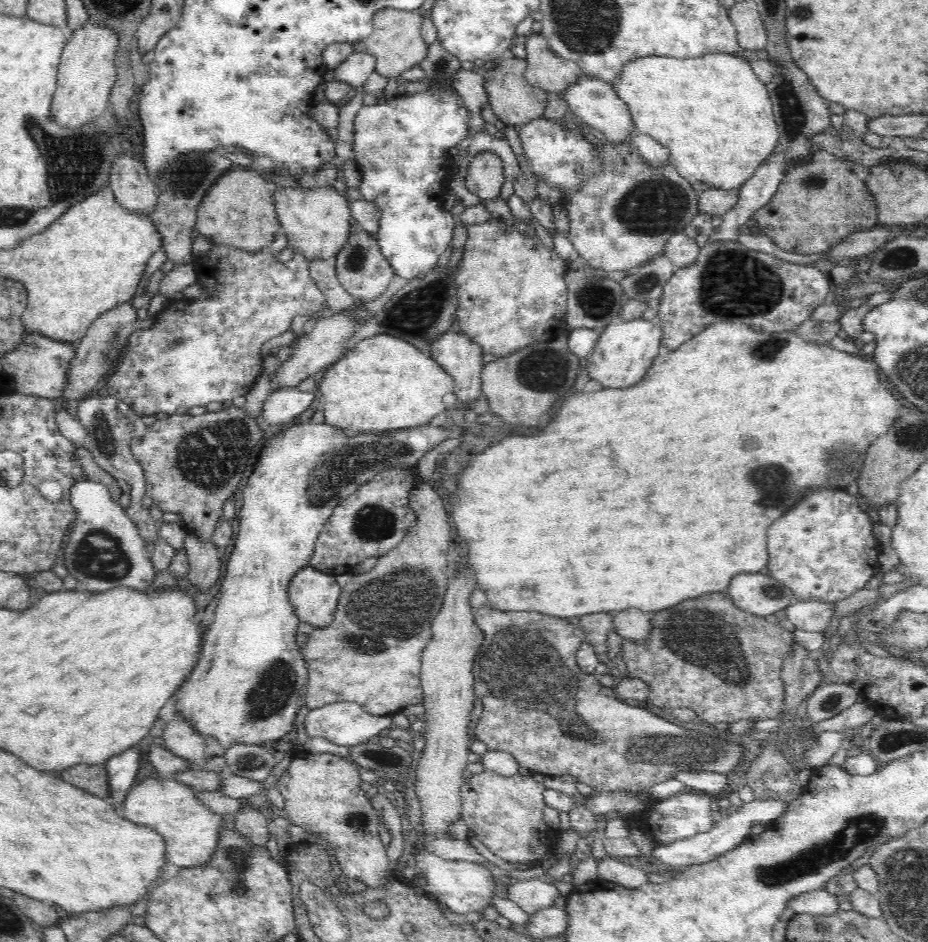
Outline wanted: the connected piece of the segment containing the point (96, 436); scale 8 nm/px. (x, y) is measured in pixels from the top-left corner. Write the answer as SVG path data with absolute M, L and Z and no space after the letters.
M111 395L106 397L93 396L83 398L78 406L78 421L84 426L87 431L87 436L84 439L83 447L88 449L95 462L104 469L108 474L115 479L125 480L130 484L130 498L131 501L126 508L128 518L137 527L139 534L144 539L146 546L158 540L158 527L155 526L155 520L150 516L148 508L142 505L142 497L146 494L146 481L143 469L136 463L132 451L129 447L129 442L134 438L144 436L147 430L146 424L142 422L142 417L134 413L132 408L125 403L117 400Z

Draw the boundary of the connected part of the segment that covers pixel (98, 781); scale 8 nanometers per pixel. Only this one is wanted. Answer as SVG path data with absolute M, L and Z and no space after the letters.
M96 764L96 766L74 766L68 770L56 772L56 776L66 781L76 788L81 788L98 798L106 798L109 796L109 784L107 770L104 764Z

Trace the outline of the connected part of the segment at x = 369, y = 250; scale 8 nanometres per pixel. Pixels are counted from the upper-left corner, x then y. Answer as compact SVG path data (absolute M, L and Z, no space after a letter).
M362 228L352 230L348 240L346 240L341 250L334 256L338 280L344 287L344 290L350 296L353 296L354 300L370 302L378 298L388 286L392 274L395 273L393 267L381 253L375 237L376 235Z

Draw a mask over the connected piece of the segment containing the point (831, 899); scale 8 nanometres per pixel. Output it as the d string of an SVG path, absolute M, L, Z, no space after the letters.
M825 888L814 890L793 898L786 908L792 910L794 916L798 914L832 915L839 912L841 898L827 892Z

